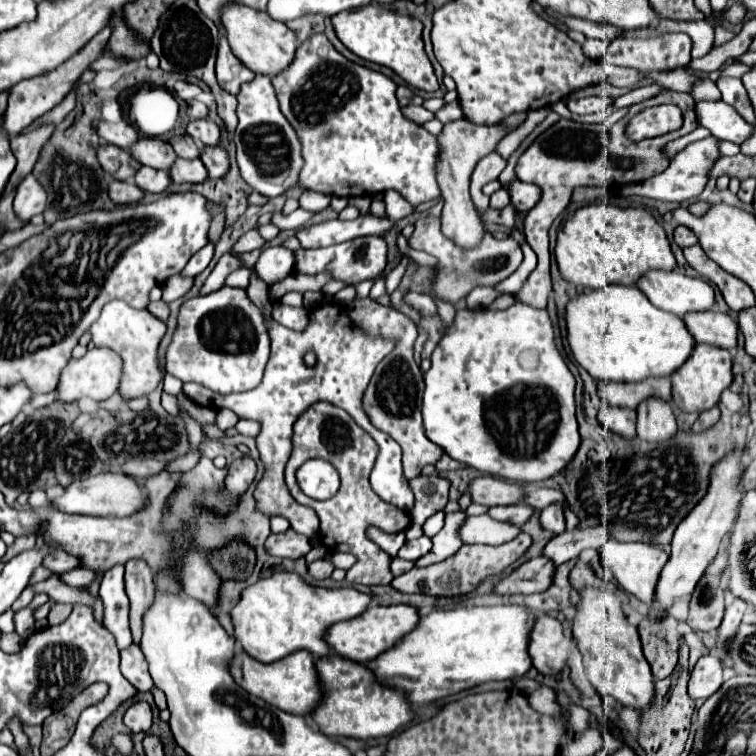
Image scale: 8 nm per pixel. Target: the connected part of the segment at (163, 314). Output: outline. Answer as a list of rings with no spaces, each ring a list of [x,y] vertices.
[[[153,301],[153,303],[149,303],[149,311],[155,315],[155,317],[159,317],[161,321],[167,321],[167,317],[169,317],[169,305],[165,303],[165,301]]]

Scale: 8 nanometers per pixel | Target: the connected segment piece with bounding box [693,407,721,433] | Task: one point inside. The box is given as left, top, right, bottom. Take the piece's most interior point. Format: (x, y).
(708, 418)

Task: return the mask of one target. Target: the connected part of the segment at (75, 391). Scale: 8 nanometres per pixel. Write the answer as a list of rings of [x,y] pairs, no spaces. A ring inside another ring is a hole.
[[[93,347],[83,357],[69,359],[69,363],[63,367],[59,385],[57,385],[57,399],[61,403],[73,403],[81,397],[103,401],[103,399],[109,399],[117,391],[119,379],[121,379],[121,357],[111,349]]]

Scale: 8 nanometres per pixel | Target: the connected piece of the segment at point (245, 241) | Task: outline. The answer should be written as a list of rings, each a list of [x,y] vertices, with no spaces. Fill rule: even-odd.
[[[247,231],[247,233],[245,233],[245,235],[241,235],[241,237],[239,237],[239,241],[233,245],[231,253],[239,255],[239,253],[245,253],[245,251],[261,249],[261,245],[263,245],[263,243],[265,243],[265,241],[261,239],[259,231]]]

